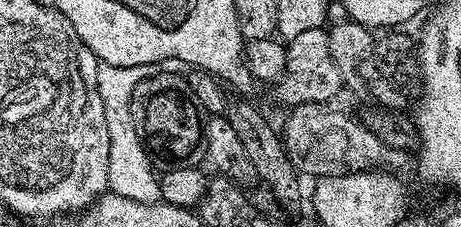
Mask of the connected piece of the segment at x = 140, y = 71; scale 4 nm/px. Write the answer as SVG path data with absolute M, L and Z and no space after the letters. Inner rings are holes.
M99 63L96 70L96 86L100 90L100 102L104 102L104 118L108 122L108 178L109 191L120 194L124 198L132 198L132 202L157 204L162 200L162 186L159 177L154 176L152 161L146 147L140 142L140 134L136 134L136 126L132 122L132 90L136 90L144 78L152 78L159 72L159 65L141 64L140 66L112 66Z

